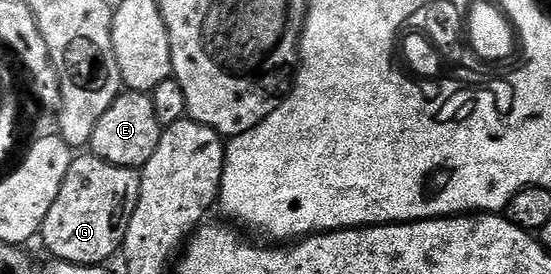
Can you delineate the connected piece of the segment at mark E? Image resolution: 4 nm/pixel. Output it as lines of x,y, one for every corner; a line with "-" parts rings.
125,90
115,98
115,102
111,102
107,114
99,118
87,148
92,155
106,160
108,164
140,170
145,167
151,154
155,154
155,146
159,146
162,131
163,125
159,122
152,95
147,92

